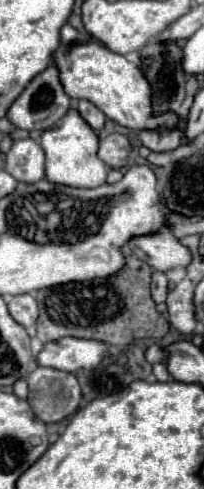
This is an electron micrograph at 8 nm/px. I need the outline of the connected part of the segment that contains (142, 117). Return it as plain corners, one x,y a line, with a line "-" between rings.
76,42
74,46
60,46
54,54
54,64
60,70
60,80
66,94
74,100
88,98
100,108
110,120
130,130
174,130
180,122
178,114
170,110
154,116
152,114
152,84
144,78
144,70
128,62
122,54
108,50
98,42

